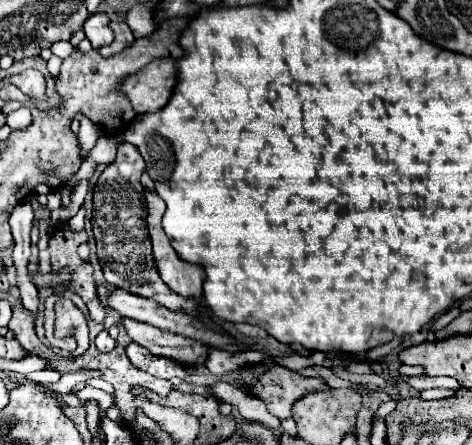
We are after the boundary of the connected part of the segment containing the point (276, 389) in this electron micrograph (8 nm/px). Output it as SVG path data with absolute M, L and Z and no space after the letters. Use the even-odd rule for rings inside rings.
M264 361L270 365L270 371L258 377L258 383L248 387L248 393L254 397L262 399L272 415L278 419L290 417L292 403L300 399L300 395L306 395L306 391L316 391L316 389L328 389L328 385L320 379L314 377L304 377L296 371L290 371L286 367L276 365L274 361Z

